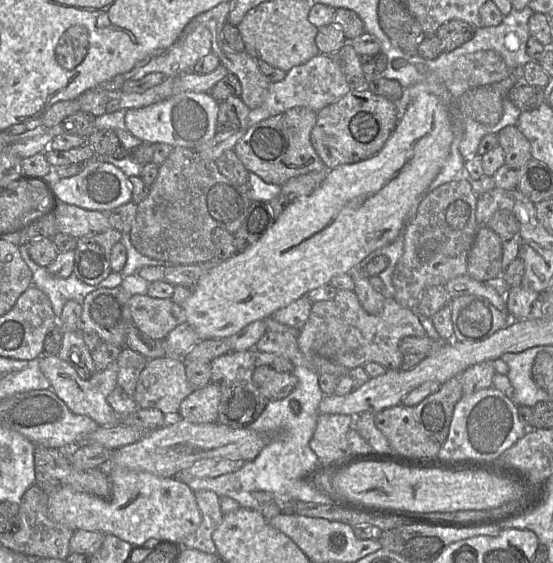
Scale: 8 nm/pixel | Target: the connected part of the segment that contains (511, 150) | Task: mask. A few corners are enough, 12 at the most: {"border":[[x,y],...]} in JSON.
{"border":[[516,125],[498,136],[505,165],[519,170],[532,159],[531,144]]}

